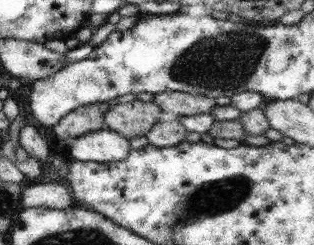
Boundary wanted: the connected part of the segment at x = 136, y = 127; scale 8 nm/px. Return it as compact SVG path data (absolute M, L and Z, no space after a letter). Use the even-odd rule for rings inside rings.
M136 99L109 107L104 122L108 125L109 130L130 140L148 134L158 122L160 114L162 111L156 103Z

